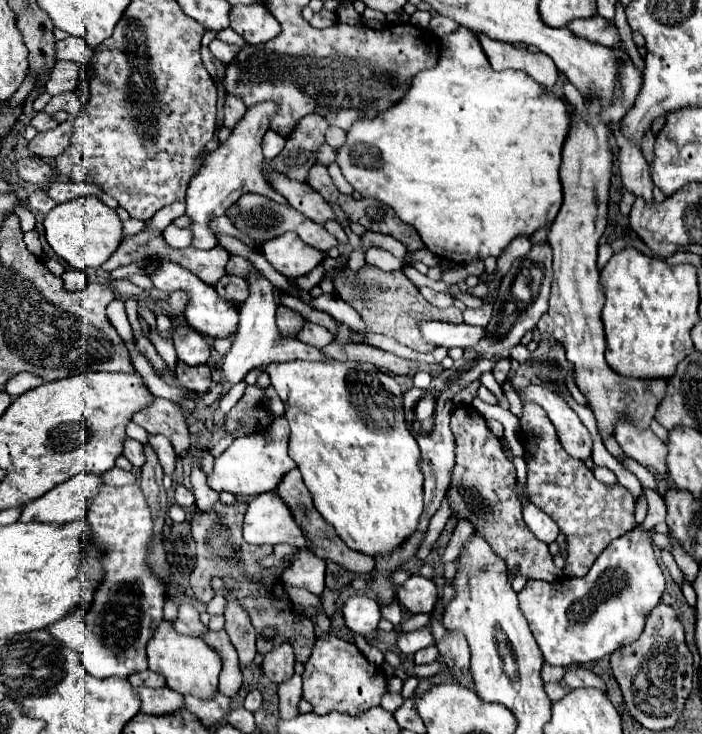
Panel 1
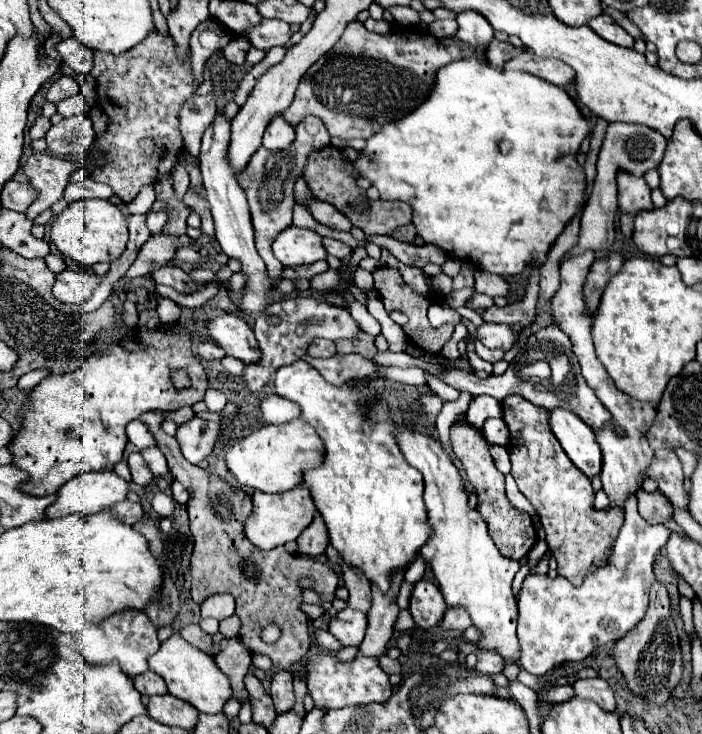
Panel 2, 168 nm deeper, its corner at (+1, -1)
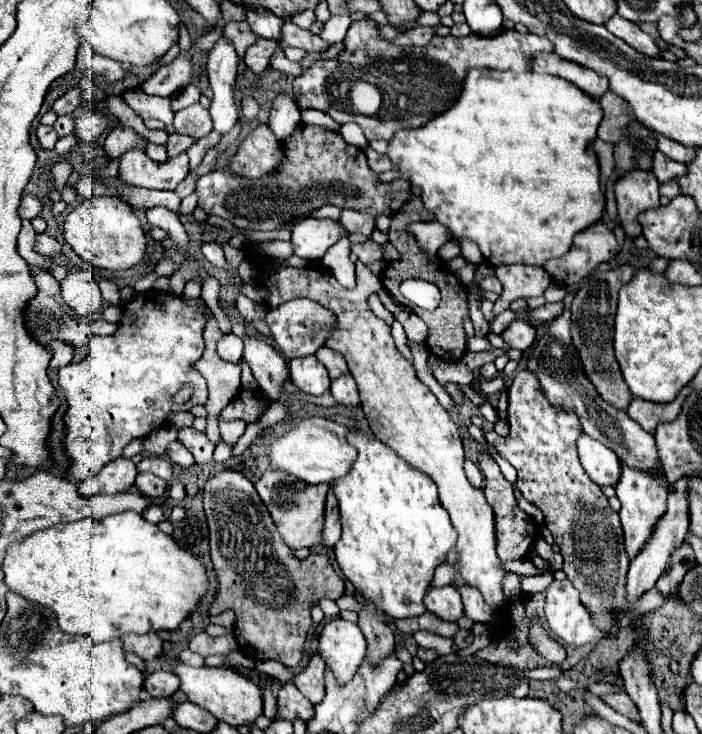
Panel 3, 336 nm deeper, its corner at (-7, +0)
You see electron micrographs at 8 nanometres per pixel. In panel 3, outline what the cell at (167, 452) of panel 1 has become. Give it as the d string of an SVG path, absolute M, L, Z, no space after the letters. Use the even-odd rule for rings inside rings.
M157 455L145 457L145 459L137 465L137 469L139 469L139 471L149 471L149 473L153 473L153 475L165 479L165 481L169 481L171 475L173 475L171 463L169 463L167 459L163 459L163 457L157 457Z

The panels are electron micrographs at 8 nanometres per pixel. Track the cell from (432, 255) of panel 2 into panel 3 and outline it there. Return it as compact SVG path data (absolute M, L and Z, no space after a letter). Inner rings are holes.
M451 239L451 241L447 241L447 243L439 249L439 253L437 253L437 255L439 255L439 259L441 259L441 261L445 261L445 263L447 263L447 261L451 261L453 257L457 257L459 253L461 253L459 243Z

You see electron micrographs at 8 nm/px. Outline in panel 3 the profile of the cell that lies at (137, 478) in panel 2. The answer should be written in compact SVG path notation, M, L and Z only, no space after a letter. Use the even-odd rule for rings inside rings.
M139 473L135 479L135 487L149 497L157 497L163 495L167 491L167 481L163 481L161 477L153 475L153 473Z

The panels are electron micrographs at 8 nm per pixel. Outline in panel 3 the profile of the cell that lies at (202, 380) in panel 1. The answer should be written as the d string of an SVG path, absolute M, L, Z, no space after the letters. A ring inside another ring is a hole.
M157 291L141 293L123 307L123 319L113 335L109 337L93 335L89 343L89 355L81 363L71 363L59 369L59 387L63 389L63 395L67 399L67 411L63 415L63 423L65 423L63 447L71 459L67 475L73 481L83 481L95 475L97 471L103 469L105 463L119 459L129 441L137 437L147 437L151 429L163 427L167 423L169 411L187 411L193 405L197 403L203 405L207 401L205 379L195 369L195 363L201 359L205 351L205 343L203 343L205 317L197 303L199 303L197 299L185 301L171 293L157 293ZM185 383L191 383L195 393L189 403L177 405L173 401L173 395Z

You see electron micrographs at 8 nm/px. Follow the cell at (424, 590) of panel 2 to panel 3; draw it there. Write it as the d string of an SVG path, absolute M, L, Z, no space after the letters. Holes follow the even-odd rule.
M433 587L425 595L425 607L429 613L443 621L457 621L463 615L461 595L455 587Z

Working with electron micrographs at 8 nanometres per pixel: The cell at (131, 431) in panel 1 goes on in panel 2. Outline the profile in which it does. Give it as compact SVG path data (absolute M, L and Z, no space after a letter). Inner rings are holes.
M133 420L127 424L127 436L129 436L129 442L135 444L139 450L143 448L151 448L151 446L157 446L153 434L149 432L147 424L143 420Z

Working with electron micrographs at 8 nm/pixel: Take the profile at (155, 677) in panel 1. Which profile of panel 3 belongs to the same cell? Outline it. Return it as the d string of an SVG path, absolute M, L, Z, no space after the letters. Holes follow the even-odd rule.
M153 671L145 679L145 691L151 697L173 697L179 689L179 679L171 671Z

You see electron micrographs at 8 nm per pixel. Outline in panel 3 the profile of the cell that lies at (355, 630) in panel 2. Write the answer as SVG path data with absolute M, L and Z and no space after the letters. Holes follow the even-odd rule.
M337 617L323 627L317 651L343 685L361 665L367 651L367 641L357 623Z

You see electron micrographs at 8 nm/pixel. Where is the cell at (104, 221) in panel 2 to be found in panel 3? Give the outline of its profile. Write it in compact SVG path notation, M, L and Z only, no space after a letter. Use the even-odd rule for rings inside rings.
M93 197L81 203L77 209L73 209L65 217L63 237L73 247L73 251L87 263L111 271L129 269L135 263L139 263L145 255L147 243L133 209L115 197Z

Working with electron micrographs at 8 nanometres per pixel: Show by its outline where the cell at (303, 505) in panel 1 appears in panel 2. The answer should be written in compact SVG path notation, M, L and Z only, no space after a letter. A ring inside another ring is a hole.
M329 544L325 556L331 560L333 566L339 566L343 570L343 580L345 580L345 588L349 590L349 608L359 610L363 614L369 612L371 608L371 582L367 582L367 578L353 566L347 566L341 562L341 558L337 556L337 550L333 550L333 546Z

